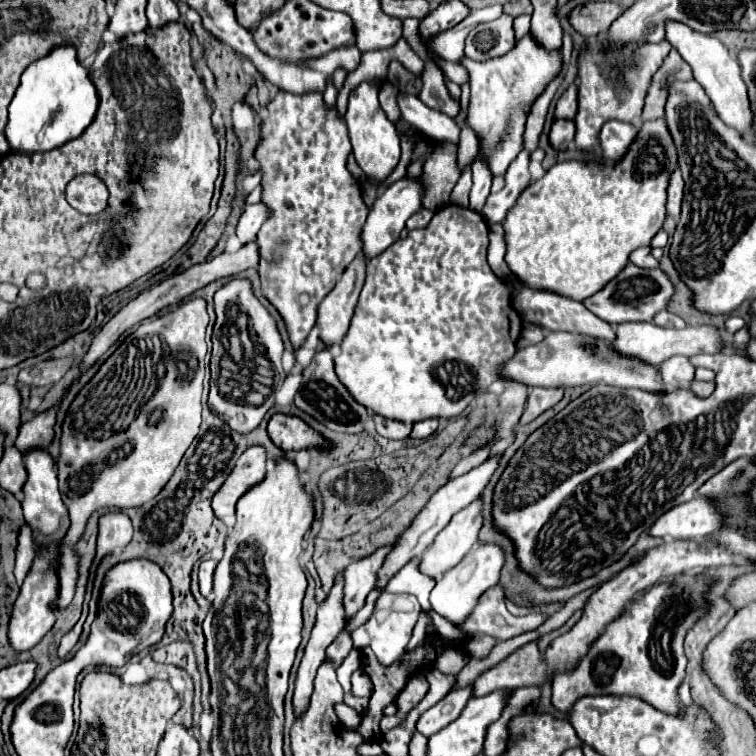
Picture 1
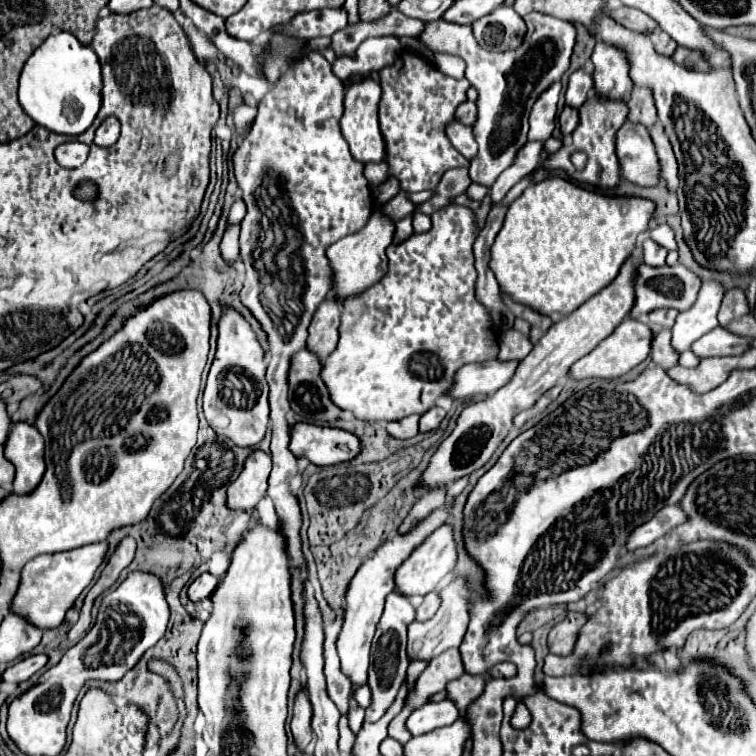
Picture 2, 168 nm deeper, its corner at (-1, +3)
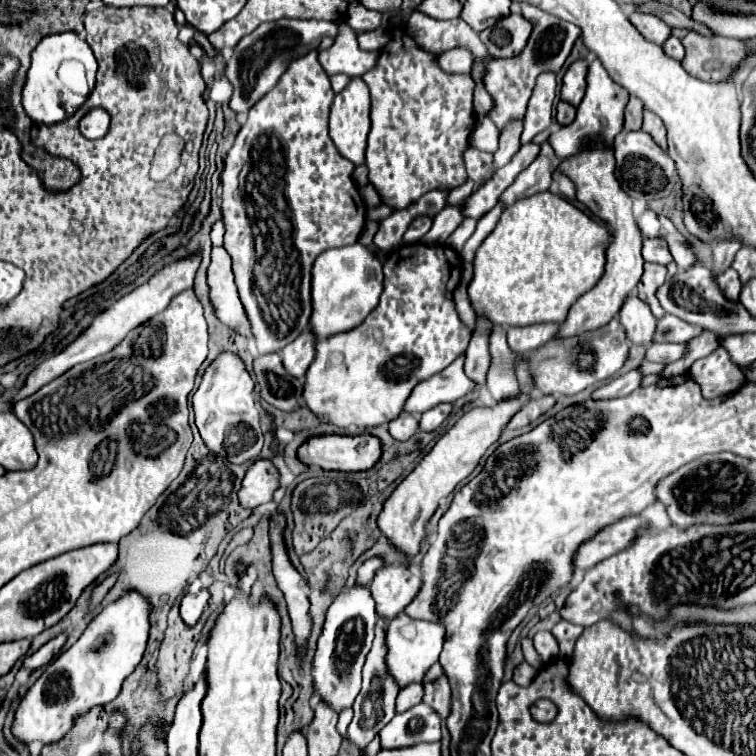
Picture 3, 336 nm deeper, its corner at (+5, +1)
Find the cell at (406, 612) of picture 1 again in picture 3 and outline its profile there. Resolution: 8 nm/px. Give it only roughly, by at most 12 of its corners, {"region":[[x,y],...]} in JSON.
{"region":[[386,619],[362,669],[348,741],[366,747],[396,715]]}

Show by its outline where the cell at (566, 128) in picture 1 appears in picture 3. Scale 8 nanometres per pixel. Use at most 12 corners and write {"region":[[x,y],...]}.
{"region":[[560,101],[556,119],[560,125],[574,121],[576,109]]}

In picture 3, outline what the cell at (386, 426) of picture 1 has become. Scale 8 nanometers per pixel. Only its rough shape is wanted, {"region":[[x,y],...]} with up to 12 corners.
{"region":[[400,415],[388,423],[396,441],[408,441],[418,431],[418,419]]}

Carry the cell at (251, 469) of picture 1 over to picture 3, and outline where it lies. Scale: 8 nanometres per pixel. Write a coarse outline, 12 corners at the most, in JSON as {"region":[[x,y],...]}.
{"region":[[256,459],[238,491],[246,509],[272,501],[278,471]]}

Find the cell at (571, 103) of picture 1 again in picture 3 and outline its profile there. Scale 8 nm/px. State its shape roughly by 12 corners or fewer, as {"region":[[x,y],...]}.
{"region":[[588,61],[568,67],[562,101],[578,107],[586,91]]}

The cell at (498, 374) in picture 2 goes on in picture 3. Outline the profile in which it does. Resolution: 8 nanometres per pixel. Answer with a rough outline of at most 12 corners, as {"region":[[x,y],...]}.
{"region":[[465,356],[418,383],[406,413],[424,413],[472,393]]}

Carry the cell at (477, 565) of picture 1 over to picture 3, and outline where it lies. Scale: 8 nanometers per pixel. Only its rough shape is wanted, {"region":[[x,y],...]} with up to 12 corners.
{"region":[[388,623],[388,671],[398,685],[422,681],[438,661],[446,627]]}

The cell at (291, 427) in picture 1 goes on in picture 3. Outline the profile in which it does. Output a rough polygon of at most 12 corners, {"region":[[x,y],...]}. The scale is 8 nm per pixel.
{"region":[[314,435],[298,447],[308,467],[366,471],[374,435]]}

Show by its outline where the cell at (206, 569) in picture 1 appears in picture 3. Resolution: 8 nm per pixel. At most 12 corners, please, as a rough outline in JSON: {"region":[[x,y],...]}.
{"region":[[208,591],[184,595],[180,615],[190,627],[208,603]]}

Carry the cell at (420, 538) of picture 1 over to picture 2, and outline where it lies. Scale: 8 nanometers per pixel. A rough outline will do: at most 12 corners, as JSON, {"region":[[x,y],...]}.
{"region":[[448,503],[382,543],[352,577],[336,641],[366,685],[370,643],[398,565],[448,517]]}

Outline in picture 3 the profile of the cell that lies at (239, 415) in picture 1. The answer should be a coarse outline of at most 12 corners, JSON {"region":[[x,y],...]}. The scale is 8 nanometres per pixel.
{"region":[[220,353],[192,397],[210,451],[246,463],[264,443],[254,381]]}

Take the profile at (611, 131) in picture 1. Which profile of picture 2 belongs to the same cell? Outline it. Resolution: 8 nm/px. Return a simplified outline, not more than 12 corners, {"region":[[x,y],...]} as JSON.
{"region":[[644,125],[616,135],[622,177],[656,187],[658,155]]}

